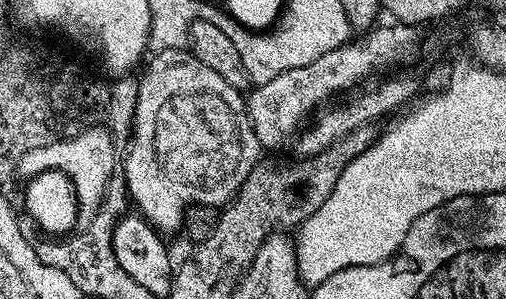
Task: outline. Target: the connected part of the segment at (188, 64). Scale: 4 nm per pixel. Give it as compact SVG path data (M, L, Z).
M187 48L183 49L162 49L151 54L152 62L148 66L143 66L144 74L139 74L138 99L136 100L136 114L132 117L132 128L130 136L132 136L132 146L128 149L128 158L124 161L124 177L128 180L128 189L132 192L132 197L136 200L140 207L139 212L157 230L164 229L179 230L184 223L184 215L192 208L193 205L215 205L223 207L236 196L236 193L242 187L242 183L246 179L246 175L250 175L250 171L261 160L262 146L256 137L256 132L252 126L252 121L246 116L242 110L245 108L246 101L242 96L241 90L234 88L230 83L226 83L226 79L222 79L222 75L217 75L215 71L210 71L210 67L206 67L206 63L199 61L195 55Z

